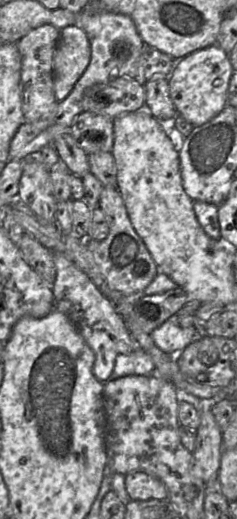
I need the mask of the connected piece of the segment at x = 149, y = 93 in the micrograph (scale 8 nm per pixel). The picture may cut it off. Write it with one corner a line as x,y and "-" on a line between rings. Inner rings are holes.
155,77
146,81
145,104
157,121
172,120
177,115
169,95
168,77

